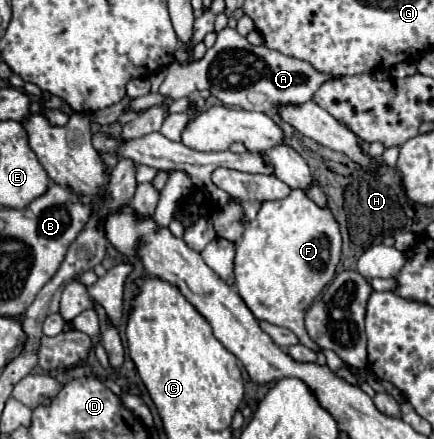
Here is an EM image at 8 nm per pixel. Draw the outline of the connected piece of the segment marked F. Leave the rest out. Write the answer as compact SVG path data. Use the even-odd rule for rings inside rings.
M290 190L290 194L286 198L262 204L256 218L246 224L246 230L240 238L240 242L236 244L236 260L234 260L236 262L236 266L234 266L236 290L238 290L240 298L246 302L246 306L250 308L250 312L258 320L266 320L270 324L290 328L300 340L300 344L317 352L320 350L326 356L330 370L344 368L346 364L332 350L320 348L309 337L306 328L304 328L304 314L306 314L306 308L312 304L312 300L320 294L320 290L334 278L334 272L336 272L336 266L340 260L340 248L342 248L340 224L336 222L332 208L330 206L322 208L316 202L312 202L306 196L306 190Z

